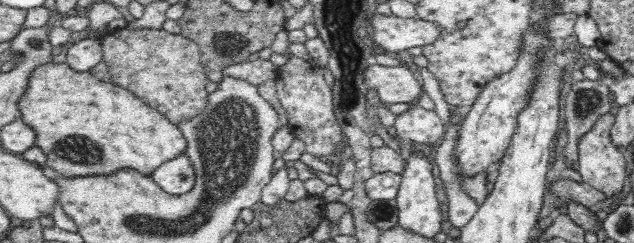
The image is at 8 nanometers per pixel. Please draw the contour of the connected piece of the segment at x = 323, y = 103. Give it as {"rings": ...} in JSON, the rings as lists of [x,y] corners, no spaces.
{"rings":[[[290,56],[288,63],[279,67],[279,77],[275,87],[277,94],[286,110],[287,125],[295,137],[302,139],[305,151],[317,156],[330,155],[335,152],[335,145],[342,142],[343,133],[341,125],[335,118],[333,91],[324,79],[320,68],[312,68],[307,61],[297,56]]]}

